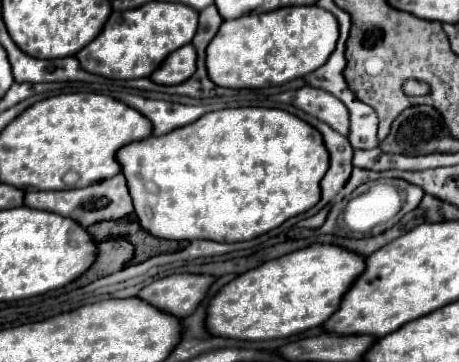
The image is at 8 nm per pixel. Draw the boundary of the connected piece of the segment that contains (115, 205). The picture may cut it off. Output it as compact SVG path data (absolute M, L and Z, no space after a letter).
M116 174L114 178L108 178L104 182L96 182L92 186L86 188L78 188L78 190L64 190L64 192L28 192L24 196L24 204L28 208L38 208L38 210L46 210L46 212L54 212L60 216L68 216L74 222L78 222L80 226L90 226L102 220L120 220L126 214L130 214L132 208L132 198L128 194L126 188L126 180L122 174Z

